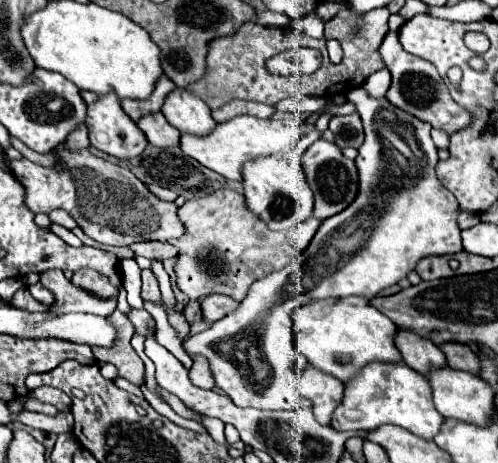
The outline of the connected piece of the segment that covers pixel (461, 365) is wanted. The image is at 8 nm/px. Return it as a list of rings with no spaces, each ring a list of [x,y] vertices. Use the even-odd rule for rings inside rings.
[[[448,342],[448,344],[442,344],[440,350],[446,354],[450,368],[464,370],[464,372],[470,372],[470,374],[480,376],[482,364],[480,364],[478,354],[474,354],[474,352],[470,350],[470,346],[466,346],[466,344],[456,344],[456,342]]]

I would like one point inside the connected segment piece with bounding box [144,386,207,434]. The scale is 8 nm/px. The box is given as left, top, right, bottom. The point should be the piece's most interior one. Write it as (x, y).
(161, 407)

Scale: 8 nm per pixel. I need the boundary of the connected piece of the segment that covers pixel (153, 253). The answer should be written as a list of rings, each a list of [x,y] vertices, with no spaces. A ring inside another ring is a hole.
[[[138,242],[130,246],[136,256],[146,256],[150,260],[168,260],[176,258],[176,248],[168,242]]]

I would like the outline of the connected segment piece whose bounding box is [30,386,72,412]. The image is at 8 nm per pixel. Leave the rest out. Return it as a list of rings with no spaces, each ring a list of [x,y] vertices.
[[[40,386],[40,388],[32,390],[30,392],[30,398],[40,400],[40,402],[46,402],[46,404],[52,404],[60,412],[68,412],[70,410],[70,402],[72,402],[70,396],[57,388],[52,388],[52,386]]]

